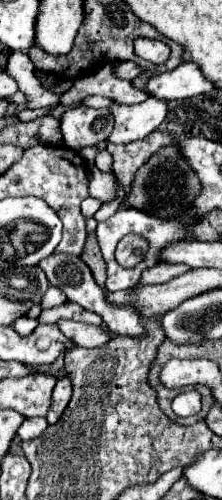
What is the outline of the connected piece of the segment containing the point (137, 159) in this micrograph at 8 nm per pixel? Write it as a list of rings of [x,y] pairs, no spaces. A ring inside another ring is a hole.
[[[153,131],[149,137],[133,143],[107,145],[106,150],[113,158],[112,172],[115,173],[125,193],[123,199],[127,199],[135,173],[139,171],[141,165],[147,163],[147,157],[151,157],[155,151],[167,145],[173,145],[173,133],[169,131]]]

